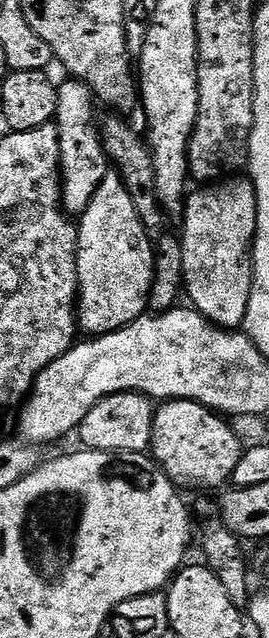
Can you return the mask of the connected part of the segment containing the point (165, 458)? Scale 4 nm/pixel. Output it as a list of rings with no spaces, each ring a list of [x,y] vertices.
[[[170,399],[159,404],[154,415],[154,438],[150,441],[153,460],[175,485],[199,485],[202,491],[214,491],[210,489],[233,478],[244,452],[244,444],[226,421],[225,416],[195,401]]]

